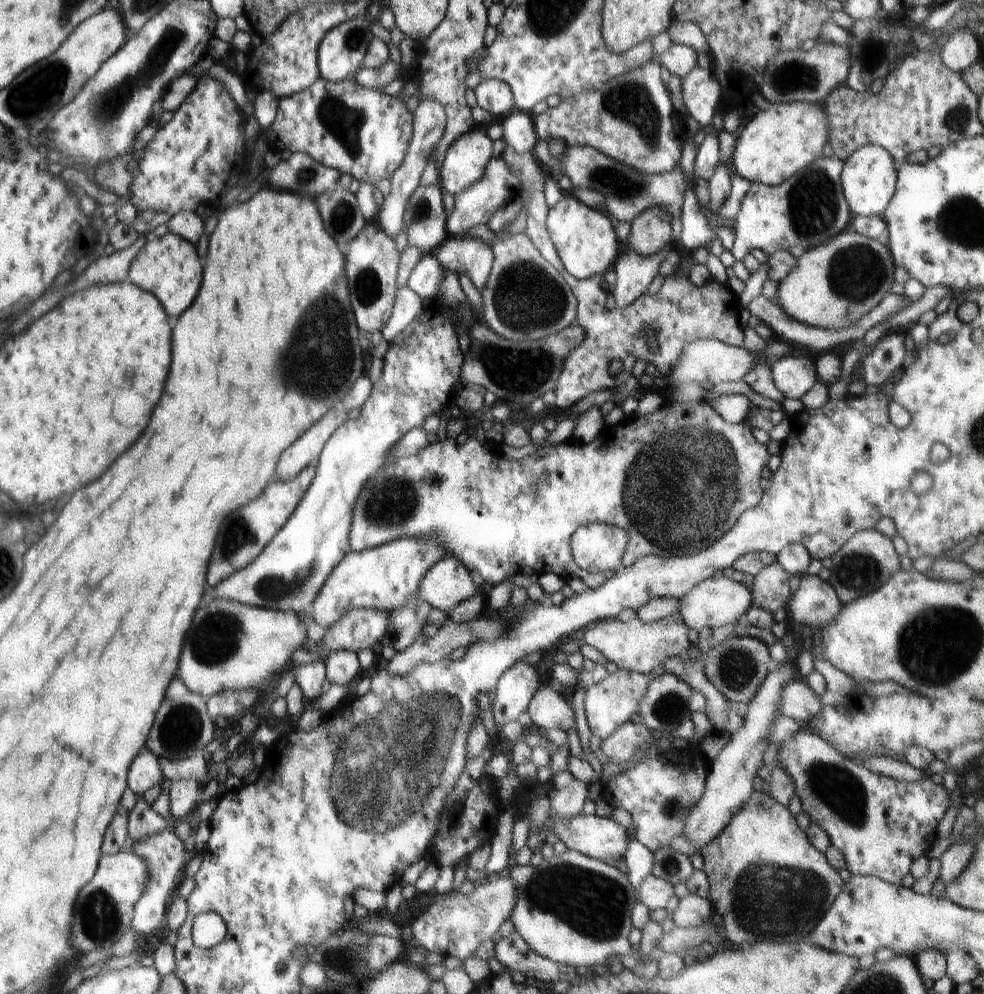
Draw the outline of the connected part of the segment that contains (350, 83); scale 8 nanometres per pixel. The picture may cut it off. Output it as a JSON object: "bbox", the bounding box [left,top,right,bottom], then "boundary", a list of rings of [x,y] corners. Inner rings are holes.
{"bbox":[264,77,413,185],"boundary":[[[320,77],[310,88],[281,98],[276,118],[264,132],[272,138],[272,142],[282,144],[288,151],[307,154],[324,166],[336,168],[347,184],[359,182],[375,185],[380,180],[391,180],[394,172],[402,166],[412,140],[413,113],[404,100],[376,88],[364,88],[353,77],[340,82]]]}

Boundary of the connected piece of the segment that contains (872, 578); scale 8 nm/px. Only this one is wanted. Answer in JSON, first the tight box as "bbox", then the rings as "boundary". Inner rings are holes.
{"bbox":[828,530,900,605],"boundary":[[[860,530],[834,556],[830,557],[830,578],[828,582],[836,591],[843,605],[868,596],[890,580],[900,567],[900,556],[894,550],[892,539],[872,530]]]}

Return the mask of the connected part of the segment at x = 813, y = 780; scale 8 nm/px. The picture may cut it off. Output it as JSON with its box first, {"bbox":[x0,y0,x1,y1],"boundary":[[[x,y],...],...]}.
{"bbox":[777,732,959,885],"boundary":[[[798,732],[794,740],[788,740],[781,746],[777,762],[794,780],[795,795],[800,798],[801,810],[808,814],[811,824],[822,828],[831,844],[844,854],[852,875],[874,875],[900,885],[902,878],[910,873],[912,862],[926,854],[936,840],[940,819],[959,795],[948,792],[943,785],[935,784],[928,777],[912,783],[870,772],[811,732]]]}

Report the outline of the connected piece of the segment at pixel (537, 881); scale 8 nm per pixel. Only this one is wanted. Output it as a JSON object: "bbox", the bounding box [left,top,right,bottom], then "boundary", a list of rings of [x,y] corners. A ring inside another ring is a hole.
{"bbox":[509,849,637,968],"boundary":[[[568,849],[563,854],[543,858],[540,866],[534,867],[532,863],[514,866],[510,878],[516,882],[516,904],[509,919],[514,924],[515,932],[537,955],[572,968],[588,968],[606,960],[619,960],[625,955],[637,956],[629,941],[633,929],[630,912],[637,901],[636,892],[632,890],[627,875],[615,866]]]}

